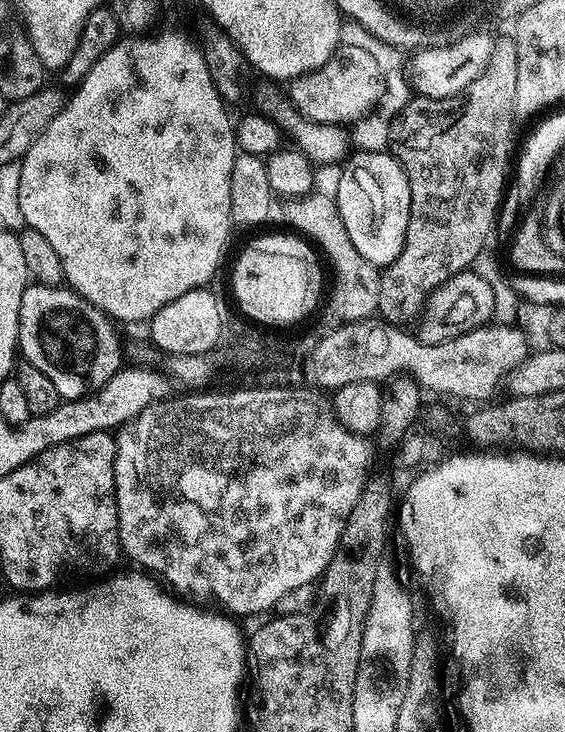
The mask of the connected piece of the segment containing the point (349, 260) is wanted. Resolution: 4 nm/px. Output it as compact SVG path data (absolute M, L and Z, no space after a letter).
M312 192L306 196L300 197L297 200L288 200L285 203L284 214L285 222L290 224L297 233L307 237L309 241L314 244L320 245L324 242L326 250L332 254L332 258L336 260L336 270L338 270L338 284L336 284L336 294L334 300L332 300L332 308L325 311L321 311L320 319L323 322L335 322L334 316L340 318L354 318L357 316L359 320L369 319L375 315L375 312L379 309L380 305L380 273L379 267L365 259L362 254L355 249L353 242L350 239L350 234L347 233L345 228L345 222L341 218L341 214L338 213L335 199L329 195L318 194L319 192Z

